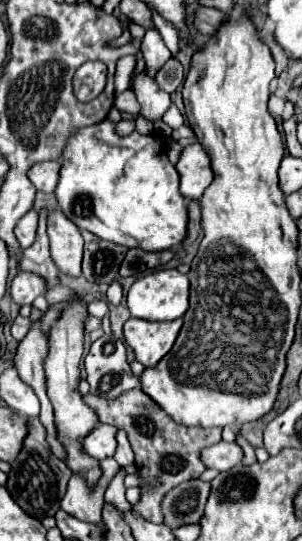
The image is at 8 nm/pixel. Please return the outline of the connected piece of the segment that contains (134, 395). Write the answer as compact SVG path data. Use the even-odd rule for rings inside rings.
M141 388L123 392L113 400L85 394L85 402L97 410L101 422L113 424L127 432L129 444L135 452L137 470L143 472L145 478L161 478L161 486L157 489L140 488L140 499L131 509L153 524L163 524L163 512L159 512L163 496L177 484L191 480L193 476L199 478L207 470L207 466L201 462L201 450L221 440L221 428L187 428L175 424L175 420L169 418L153 400L149 400Z

